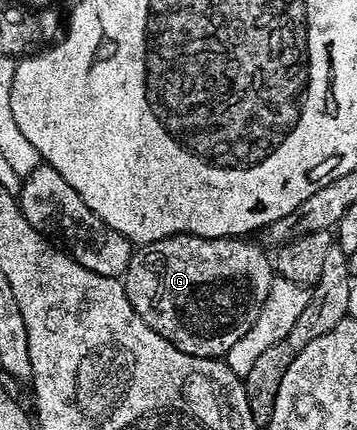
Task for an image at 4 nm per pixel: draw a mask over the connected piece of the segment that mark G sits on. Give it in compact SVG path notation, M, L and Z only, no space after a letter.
M182 234L137 246L122 276L124 292L130 305L134 305L134 313L138 313L154 333L166 337L174 349L182 349L182 353L203 359L227 356L230 345L254 325L274 278L274 263L269 252L267 255L250 240L248 237L207 239L201 235Z

